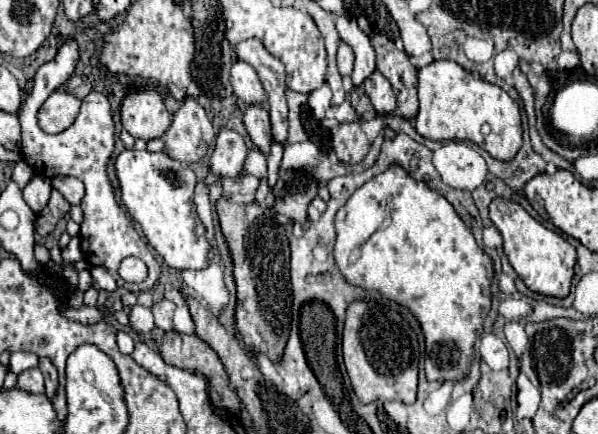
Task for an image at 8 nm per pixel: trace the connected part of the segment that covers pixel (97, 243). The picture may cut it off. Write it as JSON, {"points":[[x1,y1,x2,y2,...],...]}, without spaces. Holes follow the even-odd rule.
{"points":[[66,39,60,45,56,57,52,61,44,63,36,71,34,89,26,97,22,109,18,111,20,125,22,125,22,155,24,155,26,163,30,163,34,169,38,169,38,173,44,175,44,177,72,175,72,177,78,177,86,185,86,195,84,195,84,199,80,203,80,207,84,211,84,223,80,225,82,227,80,229,80,241,82,241,84,261,88,265,92,265,92,267,98,265,98,267,104,267,106,271,110,271,110,275,118,281,118,287,124,287,124,289,132,291,132,293,150,291,154,287,154,283,158,281,158,277,160,277,160,265,154,259,154,255,150,253,144,239,134,229,128,215,116,203,112,185,110,185,108,175,106,175,106,163,108,163,108,157,112,155,112,149,114,149,114,123,112,123,108,99,102,93,90,93,84,99,76,121,68,129,64,129,62,133,56,133,56,135,44,133,38,127,38,121,36,121,36,113,38,113,42,101,56,87,64,85,70,79,70,75,74,73,78,57,80,55,78,55,76,39],[34,159,38,159,38,161,34,161],[130,255,142,259,146,263,146,267,148,267,148,277,142,283,128,283,118,275,120,261,130,257]]}

